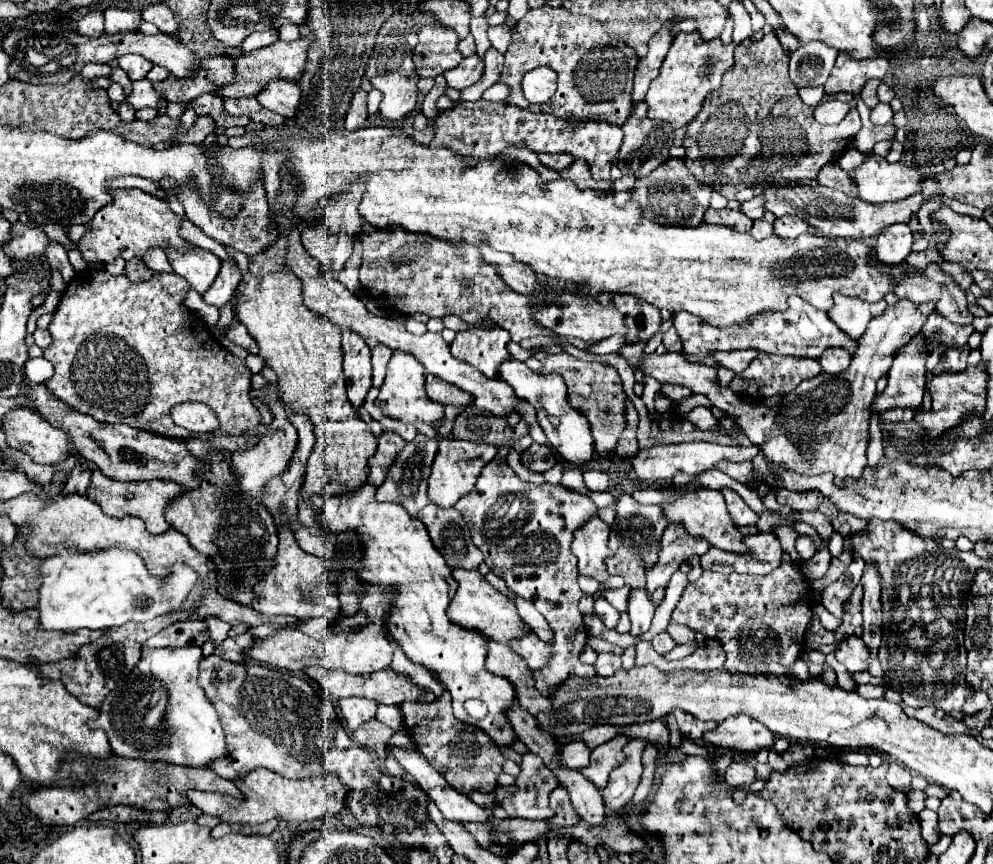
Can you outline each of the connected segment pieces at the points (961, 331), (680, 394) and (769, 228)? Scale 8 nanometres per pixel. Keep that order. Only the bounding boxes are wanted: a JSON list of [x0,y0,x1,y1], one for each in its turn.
[[923,312,975,346],[661,386,691,400],[749,212,775,240]]

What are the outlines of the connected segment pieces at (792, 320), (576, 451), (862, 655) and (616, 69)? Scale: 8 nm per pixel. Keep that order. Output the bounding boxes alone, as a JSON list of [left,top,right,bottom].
[[673,296,857,358],[499,358,593,466],[833,636,869,674],[501,6,639,126]]

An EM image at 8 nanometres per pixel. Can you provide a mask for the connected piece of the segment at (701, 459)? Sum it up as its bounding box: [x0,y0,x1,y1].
[629,442,759,482]

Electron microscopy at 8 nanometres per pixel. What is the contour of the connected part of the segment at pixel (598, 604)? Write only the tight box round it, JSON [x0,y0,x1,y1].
[595,596,619,630]

